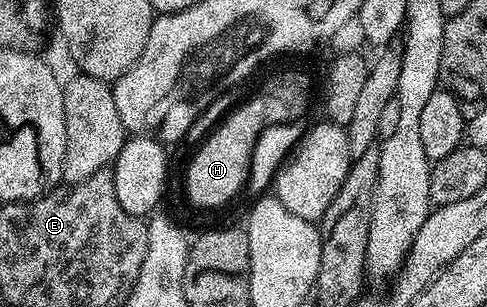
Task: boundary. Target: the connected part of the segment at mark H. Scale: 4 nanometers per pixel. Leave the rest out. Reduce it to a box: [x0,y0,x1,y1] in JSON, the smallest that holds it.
[188,96,286,209]

